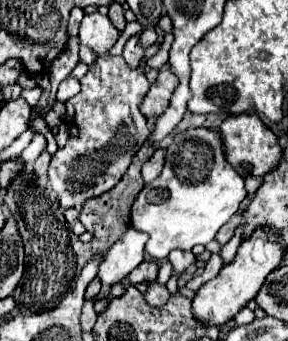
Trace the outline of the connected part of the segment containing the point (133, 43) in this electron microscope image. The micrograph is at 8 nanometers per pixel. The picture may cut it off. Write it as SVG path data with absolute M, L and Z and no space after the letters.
M130 37L130 41L128 41L126 47L124 47L122 57L126 59L126 63L128 63L130 67L138 67L138 61L144 57L144 49L142 49L142 45L138 43L138 37Z

